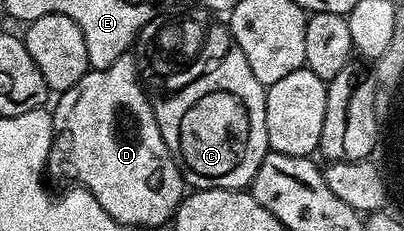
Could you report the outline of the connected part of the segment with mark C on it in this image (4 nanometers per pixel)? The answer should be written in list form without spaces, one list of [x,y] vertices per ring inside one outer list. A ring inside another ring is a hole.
[[[236,46],[228,50],[228,58],[220,58],[220,66],[216,66],[208,78],[200,78],[196,86],[188,86],[184,94],[176,93],[172,102],[164,102],[164,106],[160,106],[156,123],[162,132],[162,140],[166,140],[166,148],[171,152],[185,183],[192,190],[248,190],[251,187],[262,160],[270,153],[265,93],[266,88],[258,76],[250,72],[250,64],[246,64],[242,48]]]

